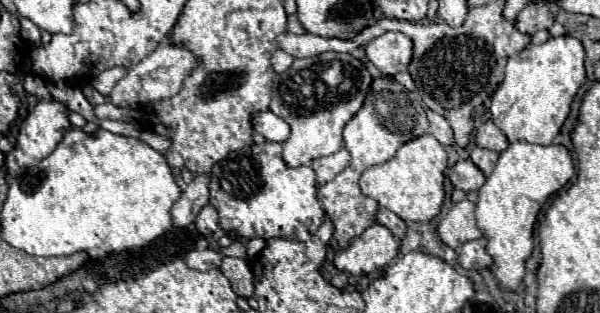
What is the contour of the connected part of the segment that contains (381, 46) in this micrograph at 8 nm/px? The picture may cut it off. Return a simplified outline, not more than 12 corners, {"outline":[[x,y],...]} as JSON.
{"outline":[[388,31],[366,45],[366,57],[382,73],[406,71],[412,41]]}

